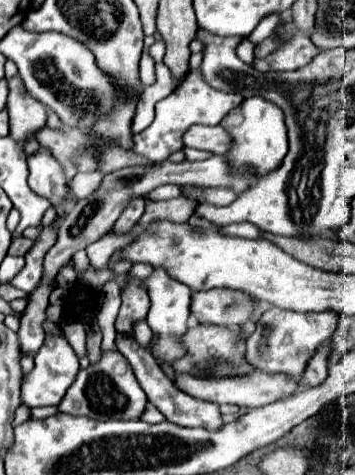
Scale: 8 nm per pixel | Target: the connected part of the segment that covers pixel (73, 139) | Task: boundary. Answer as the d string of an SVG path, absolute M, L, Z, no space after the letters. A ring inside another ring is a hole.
M43 127L37 131L37 135L33 135L43 147L51 149L51 153L55 155L55 159L63 165L67 181L71 181L77 171L75 165L71 163L71 157L75 157L75 151L81 151L81 147L87 147L87 135L85 131L73 129L73 127L61 127L61 129L49 129Z

